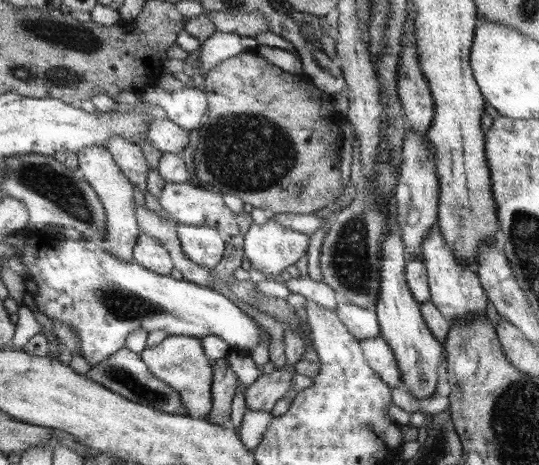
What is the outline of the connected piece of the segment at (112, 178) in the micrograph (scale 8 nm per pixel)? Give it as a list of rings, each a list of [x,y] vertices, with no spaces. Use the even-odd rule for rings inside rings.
[[[93,145],[81,149],[77,153],[78,170],[98,194],[106,212],[107,232],[103,238],[103,247],[107,252],[113,253],[116,257],[133,261],[133,247],[136,245],[137,237],[142,229],[137,222],[134,201],[134,185],[122,174],[116,166],[113,155],[104,145]]]

